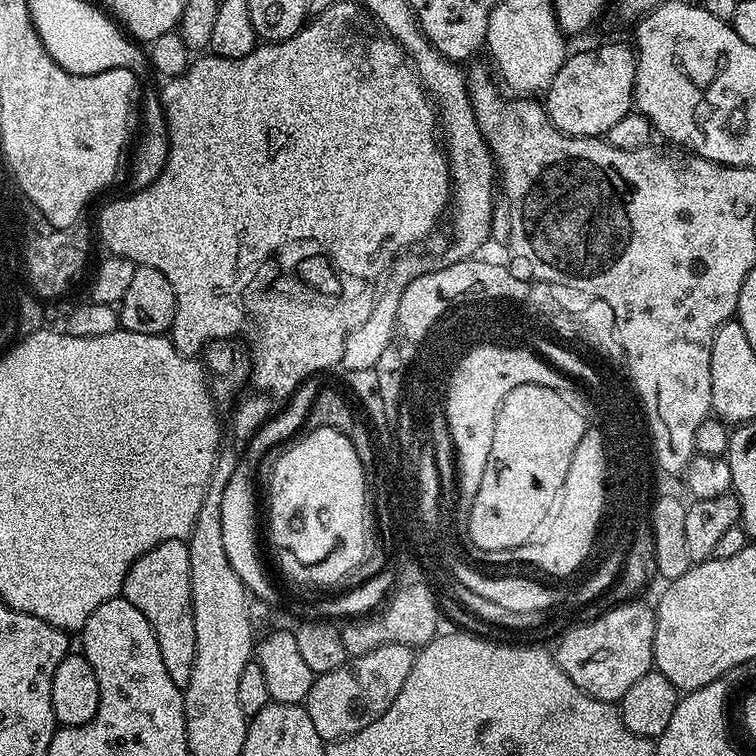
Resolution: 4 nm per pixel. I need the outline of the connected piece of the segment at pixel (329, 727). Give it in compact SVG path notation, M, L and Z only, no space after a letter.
M383 644L361 656L345 659L344 664L329 672L321 672L312 681L306 701L310 722L326 742L343 740L358 730L370 726L398 698L398 690L406 686L416 652L407 644Z

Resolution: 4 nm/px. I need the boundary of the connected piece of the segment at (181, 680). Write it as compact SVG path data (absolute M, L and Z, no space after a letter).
M167 540L154 546L154 550L138 557L126 574L122 595L134 606L138 606L138 610L142 610L142 614L146 614L146 622L150 622L150 626L158 638L158 650L162 650L162 663L166 666L166 674L170 674L170 678L174 678L174 682L180 689L186 687L190 682L190 674L194 670L194 658L196 657L192 579L190 578L190 554L187 543L183 540Z

